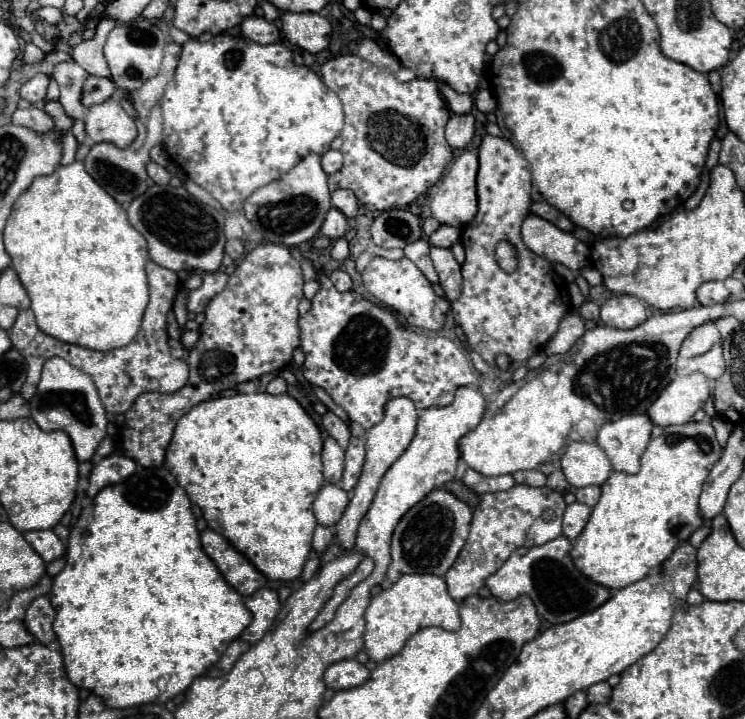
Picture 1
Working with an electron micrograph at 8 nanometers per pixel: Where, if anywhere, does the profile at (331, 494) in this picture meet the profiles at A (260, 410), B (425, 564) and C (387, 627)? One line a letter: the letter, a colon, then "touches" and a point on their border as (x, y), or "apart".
A: touches (312, 504)
B: apart
C: apart

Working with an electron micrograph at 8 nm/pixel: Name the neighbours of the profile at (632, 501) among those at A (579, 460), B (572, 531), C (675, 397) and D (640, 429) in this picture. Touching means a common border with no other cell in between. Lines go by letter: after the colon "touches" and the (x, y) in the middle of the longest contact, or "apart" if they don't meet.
A: touches (607, 478)
B: touches (584, 526)
C: touches (676, 424)
D: touches (639, 462)

